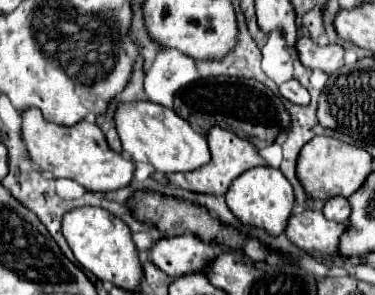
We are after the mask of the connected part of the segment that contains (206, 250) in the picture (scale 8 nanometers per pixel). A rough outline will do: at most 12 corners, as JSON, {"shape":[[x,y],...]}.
{"shape":[[194,233],[164,237],[150,249],[174,279],[200,273],[218,247]]}

